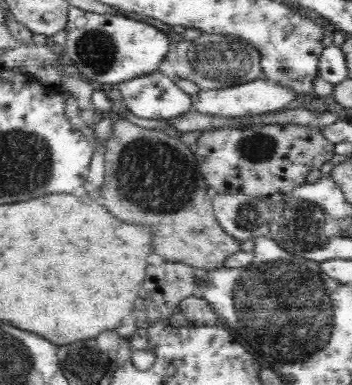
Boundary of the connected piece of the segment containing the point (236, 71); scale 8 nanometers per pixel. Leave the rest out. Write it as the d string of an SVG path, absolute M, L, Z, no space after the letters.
M202 33L195 40L181 40L171 45L165 61L169 61L173 73L181 79L193 81L200 90L221 89L264 78L260 65L261 56L251 42L235 36Z

